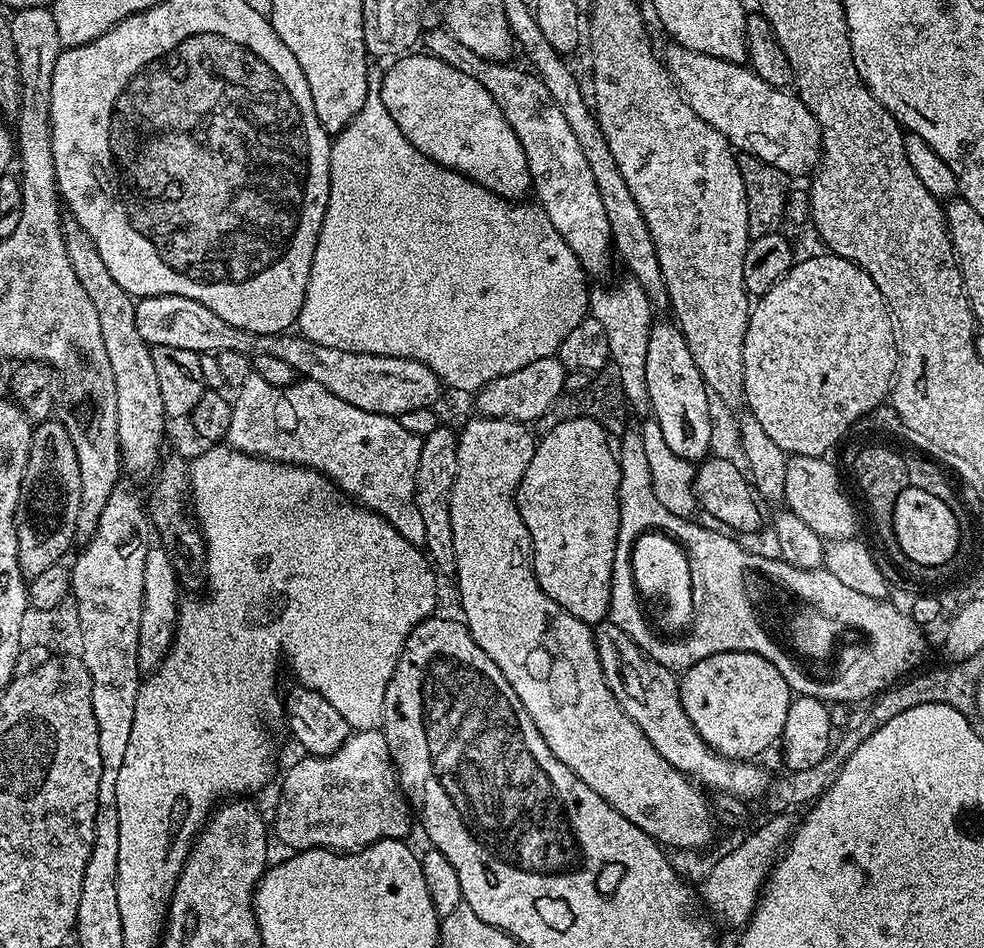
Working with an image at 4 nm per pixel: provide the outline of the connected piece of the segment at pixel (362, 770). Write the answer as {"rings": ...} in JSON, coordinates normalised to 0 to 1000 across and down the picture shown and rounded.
{"rings":[[[371,768],[369,770],[359,771],[338,797],[315,797],[310,796],[309,802],[305,802],[289,819],[289,828],[285,831],[285,845],[280,848],[280,862],[274,865],[274,873],[287,889],[293,893],[293,897],[308,897],[311,895],[335,895],[338,899],[363,899],[372,892],[376,892],[385,886],[411,886],[414,878],[421,873],[421,858],[412,842],[410,833],[407,831],[407,824],[402,822],[402,810],[398,806],[398,796],[392,787],[392,778],[389,771],[382,768]]]}

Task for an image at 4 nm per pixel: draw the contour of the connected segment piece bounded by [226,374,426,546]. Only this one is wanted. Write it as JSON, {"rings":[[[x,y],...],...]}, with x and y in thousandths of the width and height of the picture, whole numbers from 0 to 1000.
{"rings":[[[257,395],[250,399],[239,418],[235,423],[237,437],[230,461],[231,472],[240,473],[251,481],[264,481],[267,485],[300,489],[302,494],[318,494],[320,498],[332,502],[367,536],[374,536],[392,546],[392,551],[396,551],[396,555],[400,555],[400,559],[404,559],[413,572],[431,575],[433,558],[429,552],[429,541],[423,533],[423,501],[429,479],[429,463],[408,449],[403,440],[366,432],[340,419],[330,407],[312,399],[302,400],[301,404],[284,409],[270,403],[270,399]]]}

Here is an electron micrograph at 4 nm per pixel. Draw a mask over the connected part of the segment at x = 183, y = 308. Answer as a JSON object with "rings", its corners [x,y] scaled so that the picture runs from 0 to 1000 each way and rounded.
{"rings":[[[184,311],[143,313],[138,320],[137,344],[145,359],[153,366],[174,365],[194,371],[220,372],[233,366],[234,347],[212,324]]]}

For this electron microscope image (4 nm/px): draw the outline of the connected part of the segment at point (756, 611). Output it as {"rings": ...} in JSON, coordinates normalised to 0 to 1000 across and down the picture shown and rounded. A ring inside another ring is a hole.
{"rings":[[[639,454],[629,461],[628,484],[630,562],[626,573],[626,596],[622,602],[618,648],[621,657],[636,665],[636,669],[640,669],[640,673],[644,673],[646,680],[658,692],[665,694],[665,698],[694,711],[701,703],[713,698],[713,694],[722,694],[731,688],[765,688],[785,699],[791,711],[799,715],[806,731],[836,738],[846,745],[870,743],[873,738],[885,739],[932,704],[930,700],[939,688],[935,680],[937,667],[918,645],[915,647],[909,638],[898,633],[880,631],[880,627],[872,627],[872,622],[864,622],[864,618],[856,618],[856,614],[852,614],[852,610],[836,598],[810,597],[794,589],[779,591],[768,582],[759,582],[750,571],[743,570],[748,568],[739,560],[727,556],[714,557],[706,553],[706,547],[681,542],[681,538],[677,538],[677,534],[665,525],[663,501],[657,487],[657,470],[649,455]],[[675,570],[687,578],[695,577],[699,599],[711,607],[711,620],[715,623],[715,634],[703,654],[703,664],[696,671],[691,662],[681,664],[679,671],[671,671],[667,664],[667,578],[673,577]],[[858,662],[871,662],[882,674],[874,684],[874,705],[857,705],[854,700],[837,705],[841,695],[849,690],[850,674],[857,669]]]}

